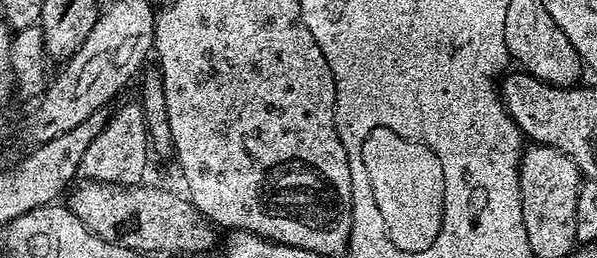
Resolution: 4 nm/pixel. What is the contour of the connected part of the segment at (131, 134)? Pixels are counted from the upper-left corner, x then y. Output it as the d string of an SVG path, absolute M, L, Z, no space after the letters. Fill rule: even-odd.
M134 102L123 110L119 116L110 116L106 127L92 138L84 158L78 163L78 176L83 181L96 184L125 184L138 186L143 183L142 175L146 172L148 141L146 138L146 120L142 116L141 103Z

